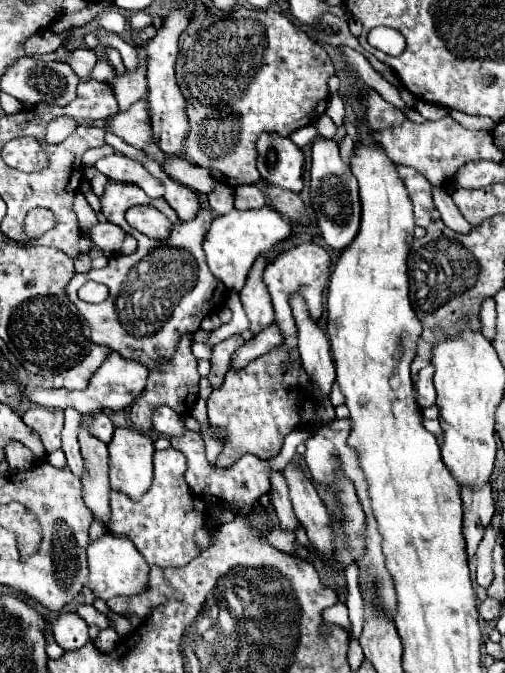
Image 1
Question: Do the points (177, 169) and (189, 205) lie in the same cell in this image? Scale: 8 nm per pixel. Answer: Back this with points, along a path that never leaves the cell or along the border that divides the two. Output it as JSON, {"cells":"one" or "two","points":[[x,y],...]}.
{"cells":"two","points":[[166,173],[174,181],[188,186],[198,194]]}

